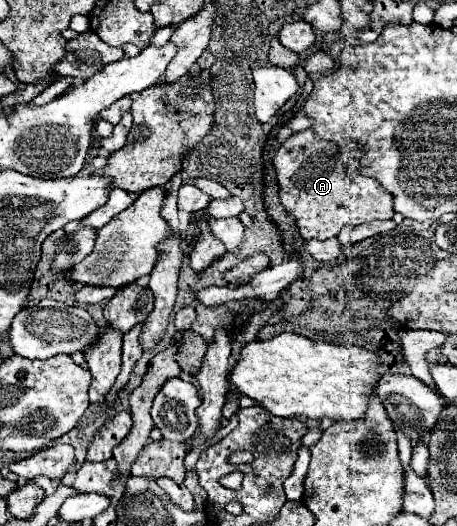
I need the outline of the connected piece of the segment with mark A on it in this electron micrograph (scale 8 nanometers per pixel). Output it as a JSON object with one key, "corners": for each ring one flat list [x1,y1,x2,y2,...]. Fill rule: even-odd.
{"corners":[[300,131,288,137,272,157,276,183,280,187,280,203,286,213,294,217,302,239,330,239,338,237,344,225,362,225,376,219,392,219,394,199,374,181,360,173,350,173,340,159,338,149,328,141,314,139,314,133]]}

